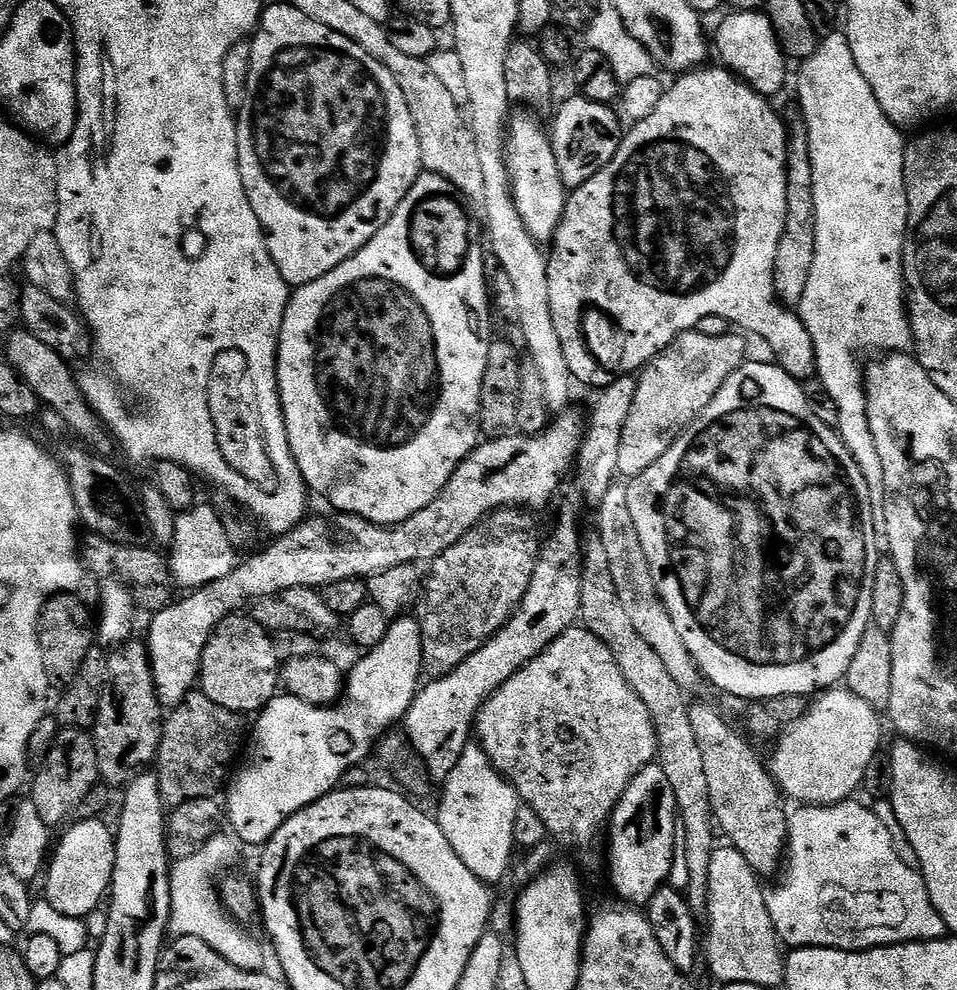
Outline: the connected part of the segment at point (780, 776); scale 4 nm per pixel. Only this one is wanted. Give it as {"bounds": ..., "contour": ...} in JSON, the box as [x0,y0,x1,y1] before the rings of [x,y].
{"bounds":[770,686,880,806],"contour":[[[836,686],[825,691],[817,704],[809,707],[808,713],[779,737],[776,753],[770,760],[772,779],[777,788],[789,801],[797,800],[800,806],[827,806],[842,804],[856,792],[856,787],[864,780],[876,751],[880,748],[880,720],[877,709],[870,707],[862,698],[848,691],[847,687]]]}

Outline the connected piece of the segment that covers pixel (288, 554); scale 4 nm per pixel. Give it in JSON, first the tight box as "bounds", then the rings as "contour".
{"bounds":[146,411,585,710],"contour":[[[561,411],[548,428],[536,436],[500,434],[477,444],[458,470],[454,470],[438,498],[400,524],[385,526],[361,516],[340,514],[335,517],[336,524],[348,535],[348,541],[339,544],[326,521],[305,518],[284,536],[275,537],[265,552],[249,560],[241,559],[233,572],[189,591],[181,600],[180,597],[173,599],[151,617],[152,625],[146,635],[160,703],[171,710],[197,687],[202,654],[208,640],[229,616],[243,609],[240,608],[243,604],[249,605],[264,596],[287,593],[289,588],[319,590],[342,578],[367,578],[391,567],[416,564],[420,560],[431,562],[450,550],[454,542],[484,517],[501,508],[537,510],[546,507],[559,490],[564,475],[573,471],[580,446],[584,443],[585,421],[582,418],[580,421],[579,414],[572,411]]]}

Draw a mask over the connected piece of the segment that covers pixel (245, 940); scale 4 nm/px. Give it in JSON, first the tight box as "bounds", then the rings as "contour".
{"bounds":[168,835,265,972],"contour":[[[231,835],[228,836],[212,836],[194,854],[171,865],[172,917],[168,920],[168,927],[173,937],[197,936],[206,942],[206,946],[210,946],[210,950],[222,954],[226,962],[247,972],[259,972],[265,967],[263,946],[244,929],[247,927],[241,921],[229,916],[218,895],[216,875],[223,868],[230,867],[239,858],[241,851],[237,841]]]}

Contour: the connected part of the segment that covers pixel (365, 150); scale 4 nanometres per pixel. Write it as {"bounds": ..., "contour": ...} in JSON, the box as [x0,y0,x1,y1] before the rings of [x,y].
{"bounds":[236,2,422,289],"contour":[[[287,2],[269,3],[260,14],[260,22],[251,37],[250,70],[246,82],[246,96],[236,116],[236,141],[238,142],[238,170],[242,174],[242,186],[246,190],[246,198],[250,198],[250,206],[254,206],[254,214],[258,214],[258,222],[264,231],[264,241],[270,250],[270,258],[278,266],[278,274],[293,289],[303,284],[314,282],[330,270],[334,270],[342,262],[346,262],[355,252],[362,250],[386,226],[386,222],[394,214],[394,210],[402,202],[402,198],[410,190],[410,186],[422,175],[420,162],[421,129],[414,126],[414,118],[410,114],[410,106],[406,106],[406,98],[390,70],[382,66],[362,46],[350,42],[342,34],[322,26],[322,22],[314,22],[302,10],[290,6]]]}

